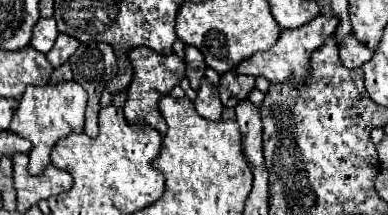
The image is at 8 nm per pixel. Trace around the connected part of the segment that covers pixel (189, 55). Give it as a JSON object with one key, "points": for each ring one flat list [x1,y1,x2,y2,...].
{"points":[[191,45,185,47,185,65,187,65,187,73,185,75,187,75,189,83,191,83,191,87,197,89,201,77,205,75,205,67,207,65,203,61,203,55,195,47,191,47]]}

